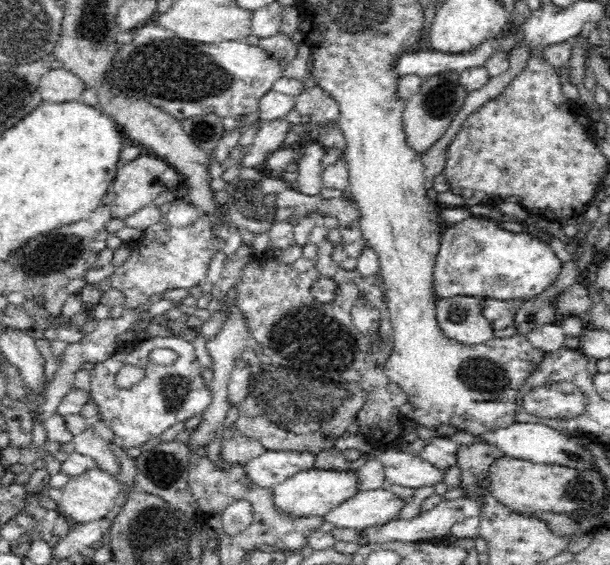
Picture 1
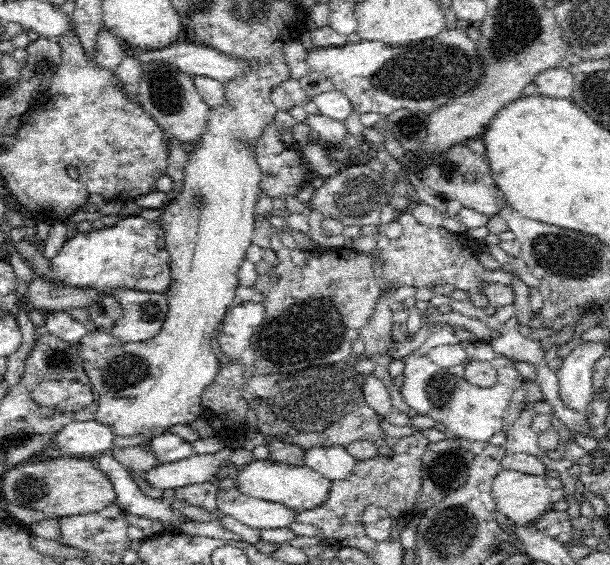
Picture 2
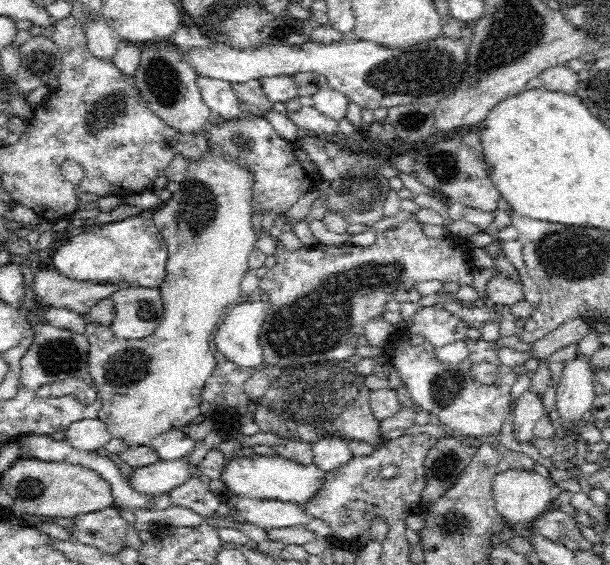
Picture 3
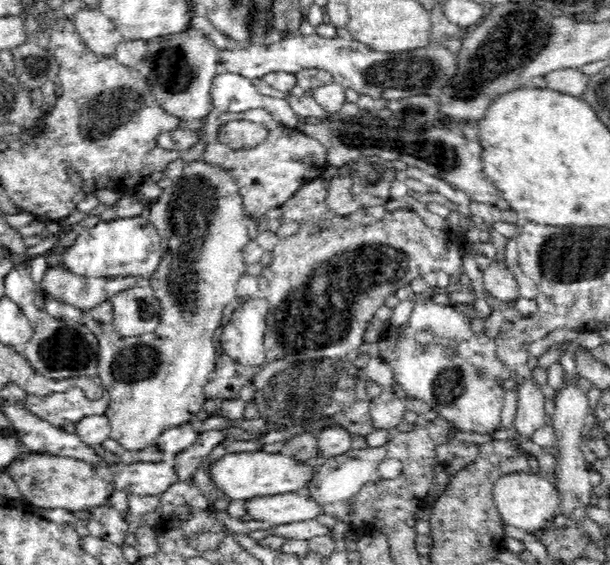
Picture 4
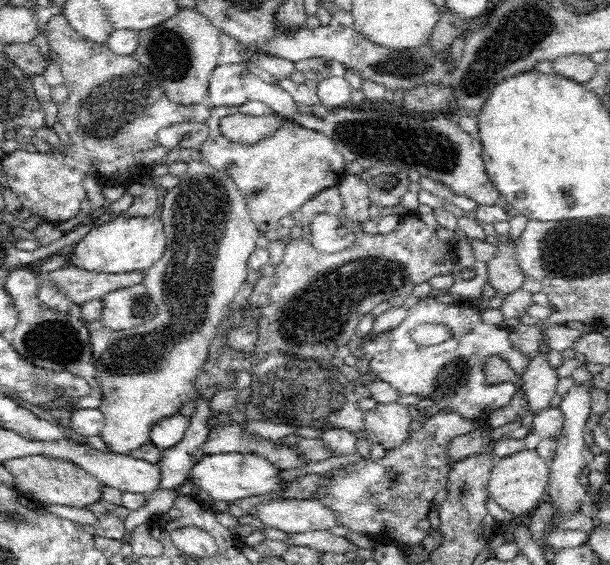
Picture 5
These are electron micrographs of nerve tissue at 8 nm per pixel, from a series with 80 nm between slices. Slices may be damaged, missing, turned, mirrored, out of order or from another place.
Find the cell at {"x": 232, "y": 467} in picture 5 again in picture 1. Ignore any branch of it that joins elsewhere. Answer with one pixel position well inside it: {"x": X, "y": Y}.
{"x": 312, "y": 493}

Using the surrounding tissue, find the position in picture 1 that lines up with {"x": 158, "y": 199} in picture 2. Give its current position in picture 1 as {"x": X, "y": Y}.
{"x": 451, "y": 199}

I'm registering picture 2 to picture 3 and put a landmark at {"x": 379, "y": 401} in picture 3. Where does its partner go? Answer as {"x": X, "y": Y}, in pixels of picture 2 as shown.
{"x": 379, "y": 401}

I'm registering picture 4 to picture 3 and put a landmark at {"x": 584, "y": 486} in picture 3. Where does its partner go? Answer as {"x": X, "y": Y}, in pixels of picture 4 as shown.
{"x": 590, "y": 497}

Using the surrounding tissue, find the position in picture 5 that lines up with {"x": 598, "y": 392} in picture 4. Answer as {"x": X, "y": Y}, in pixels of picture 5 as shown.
{"x": 607, "y": 378}

